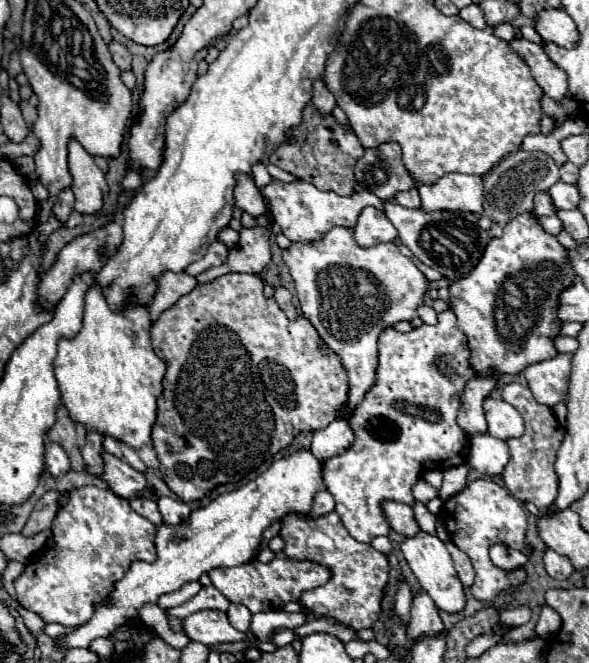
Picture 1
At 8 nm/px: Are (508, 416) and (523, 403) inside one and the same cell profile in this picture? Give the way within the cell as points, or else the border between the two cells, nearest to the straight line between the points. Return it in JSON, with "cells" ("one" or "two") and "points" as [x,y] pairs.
{"cells":"two","points":[[499,394],[506,403],[512,405],[520,413],[520,417],[522,417],[525,423],[524,434],[518,438],[508,439],[507,442]]}

